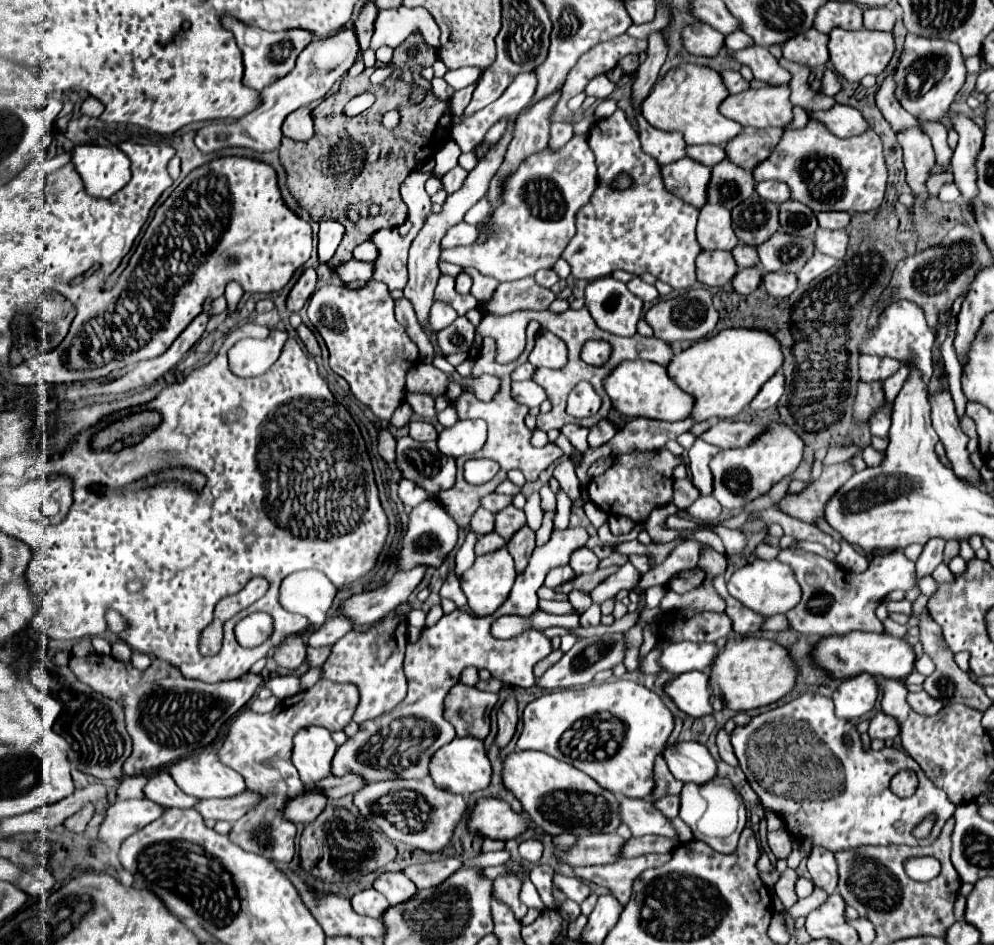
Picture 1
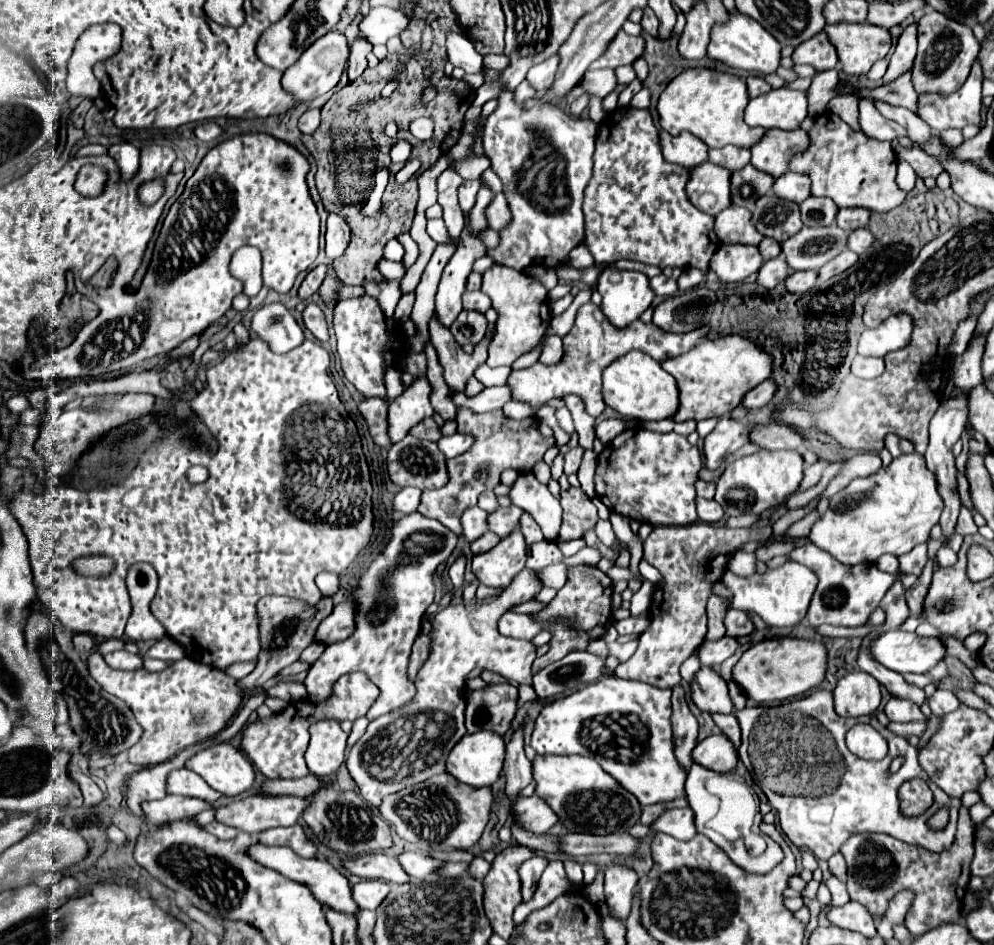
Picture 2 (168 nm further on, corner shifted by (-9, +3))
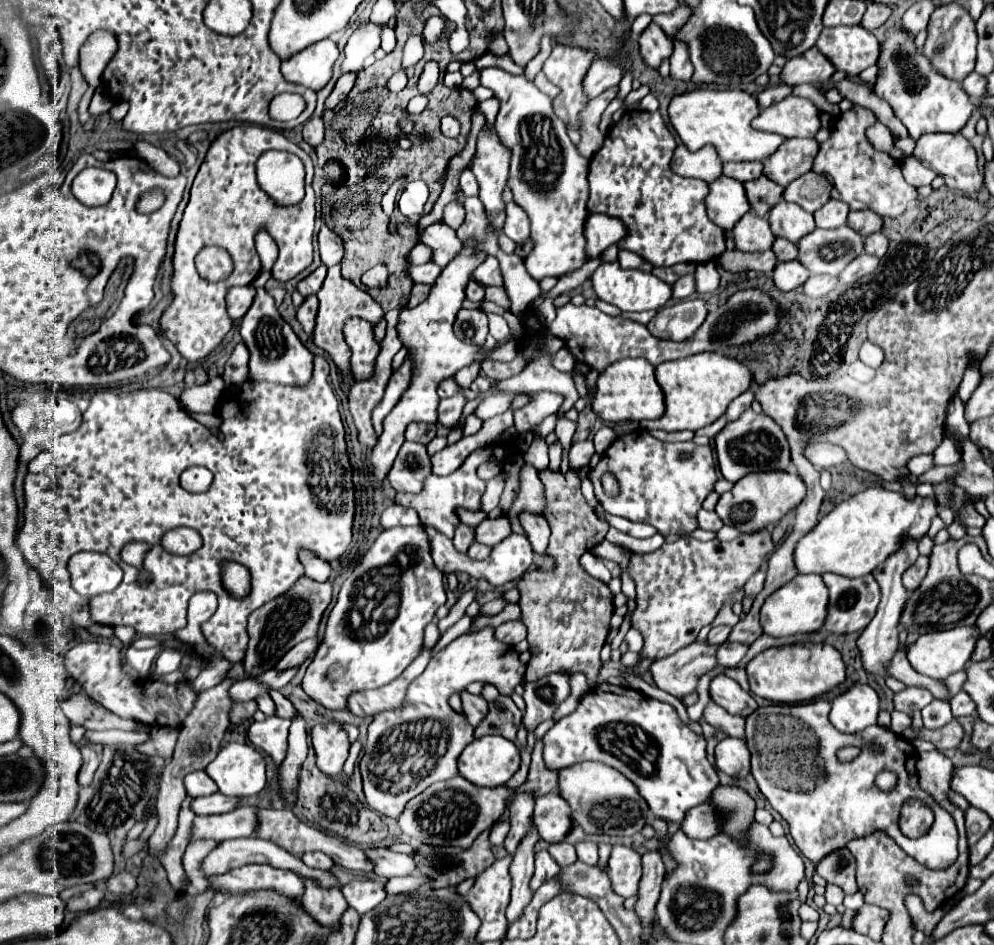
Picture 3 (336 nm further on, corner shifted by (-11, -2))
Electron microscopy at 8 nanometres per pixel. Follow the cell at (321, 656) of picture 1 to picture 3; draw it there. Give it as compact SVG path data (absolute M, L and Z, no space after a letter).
M244 679L244 681L238 681L236 687L230 689L230 693L238 701L250 701L250 699L256 699L258 695L262 695L262 693L270 693L270 687L266 683L256 681L256 679Z

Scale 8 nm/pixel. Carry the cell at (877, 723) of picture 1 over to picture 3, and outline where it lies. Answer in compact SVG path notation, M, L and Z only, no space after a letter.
M906 687L904 691L894 695L894 709L908 713L908 715L916 715L918 711L922 711L930 701L932 701L932 693L928 689L918 689L918 687Z

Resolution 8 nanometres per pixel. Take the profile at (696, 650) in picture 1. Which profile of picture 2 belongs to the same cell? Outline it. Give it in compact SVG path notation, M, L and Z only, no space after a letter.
M722 636L720 640L714 640L714 642L704 642L698 652L700 664L702 666L720 666L726 658L730 658L736 652L738 646L740 646L740 642L730 636Z

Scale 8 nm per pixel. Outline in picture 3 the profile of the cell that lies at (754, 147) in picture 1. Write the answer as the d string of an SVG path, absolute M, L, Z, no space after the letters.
M798 137L786 139L780 145L780 151L776 151L776 155L764 159L764 175L776 181L778 185L786 187L790 181L810 171L816 153L818 153L816 139L798 139Z

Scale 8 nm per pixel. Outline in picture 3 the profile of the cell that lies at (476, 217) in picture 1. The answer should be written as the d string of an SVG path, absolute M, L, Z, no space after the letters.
M512 201L506 203L506 223L504 223L504 235L508 235L512 241L516 241L518 245L528 241L530 237L530 223L528 223L528 215L524 211L520 211L520 207Z

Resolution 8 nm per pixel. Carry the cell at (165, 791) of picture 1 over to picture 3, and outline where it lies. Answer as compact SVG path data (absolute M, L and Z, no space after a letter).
M194 771L194 773L186 775L184 787L190 797L204 797L204 795L212 795L218 791L216 783L204 771Z

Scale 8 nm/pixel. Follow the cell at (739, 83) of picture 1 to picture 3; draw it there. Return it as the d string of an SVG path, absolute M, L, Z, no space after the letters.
M768 85L768 87L764 87L764 89L758 91L756 99L758 99L760 109L764 109L764 107L770 107L772 103L784 99L786 95L790 95L790 87L788 85L778 85L778 87L770 87Z

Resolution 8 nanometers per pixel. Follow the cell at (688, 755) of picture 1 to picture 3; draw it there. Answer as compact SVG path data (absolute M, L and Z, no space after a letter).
M732 737L722 739L716 745L714 759L716 759L714 763L716 769L730 777L742 779L750 773L750 751L744 739L732 739Z

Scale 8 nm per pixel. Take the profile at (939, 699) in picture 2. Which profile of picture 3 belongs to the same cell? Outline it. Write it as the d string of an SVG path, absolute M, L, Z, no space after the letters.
M964 691L956 693L956 695L950 699L950 707L952 707L952 715L954 715L956 719L958 719L958 717L972 715L972 713L974 713L974 709L976 709L974 701L972 701Z

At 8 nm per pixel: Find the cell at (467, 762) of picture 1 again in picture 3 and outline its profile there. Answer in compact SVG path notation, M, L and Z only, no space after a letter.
M504 737L474 739L458 759L458 773L478 787L498 787L518 769L518 747Z

